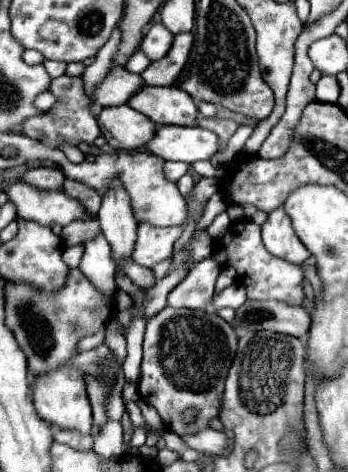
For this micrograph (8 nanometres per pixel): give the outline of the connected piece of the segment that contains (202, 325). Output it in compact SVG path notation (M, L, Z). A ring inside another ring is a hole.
M165 307L147 321L139 395L157 409L169 431L179 437L195 435L209 429L211 419L219 417L223 385L237 353L237 341L239 337L235 329L209 311ZM189 407L199 411L193 425L185 425L181 417L181 413Z

